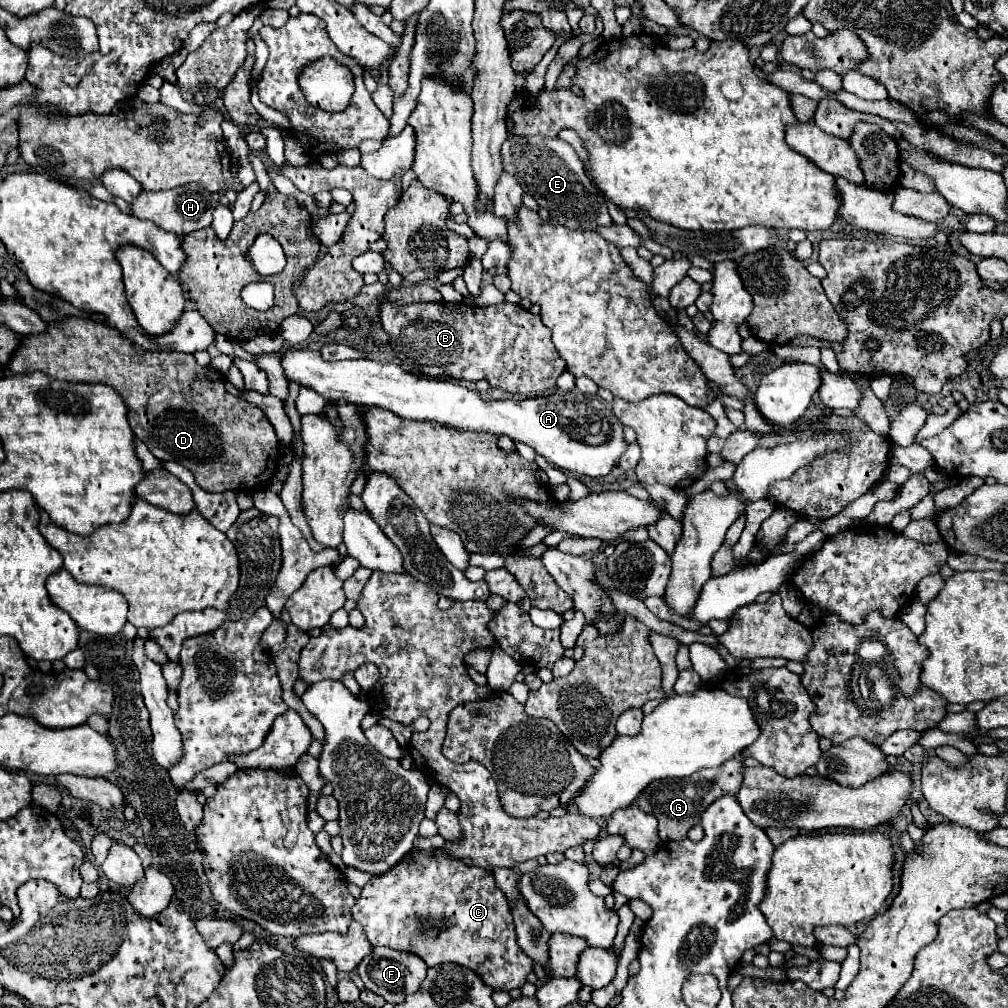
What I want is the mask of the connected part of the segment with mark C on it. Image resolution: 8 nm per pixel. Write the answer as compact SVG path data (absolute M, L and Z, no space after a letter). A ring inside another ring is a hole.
M413 849L383 877L371 877L363 887L361 897L351 909L353 919L363 925L363 931L373 947L383 945L397 951L407 951L419 955L427 967L441 963L457 963L475 971L493 991L511 991L525 985L527 973L533 969L533 961L517 945L515 925L511 909L507 909L507 899L499 893L495 879L483 867L467 865L455 859L443 849Z

